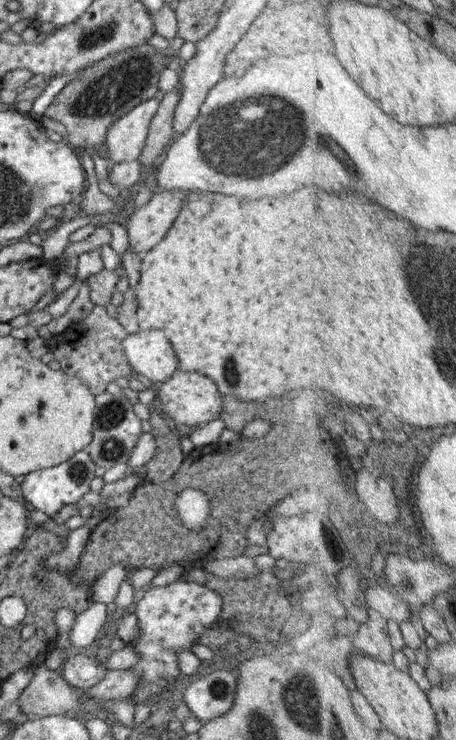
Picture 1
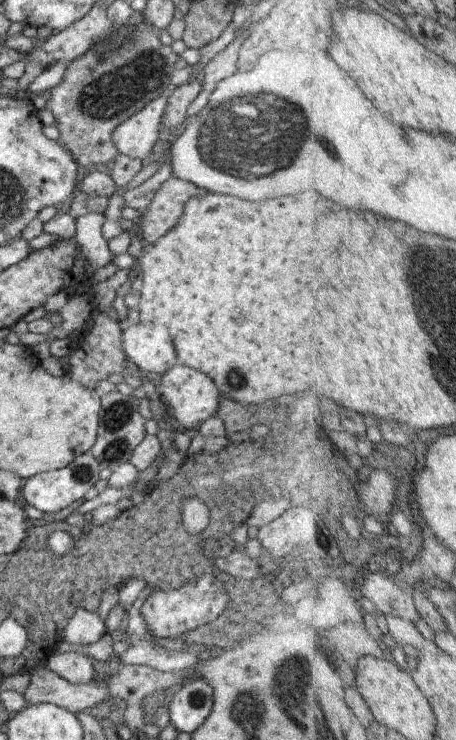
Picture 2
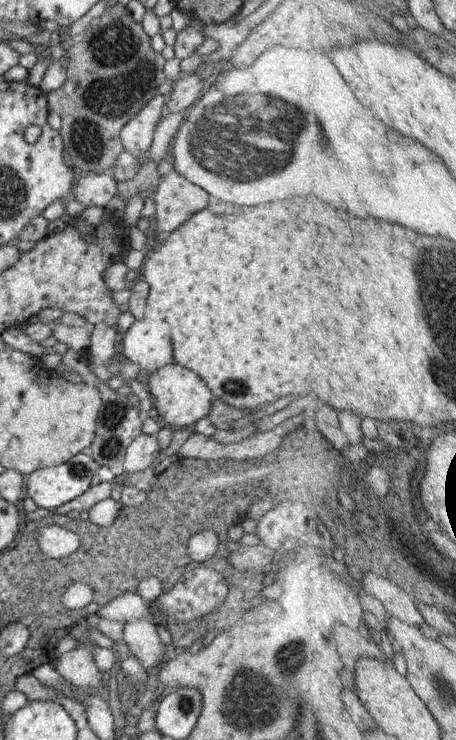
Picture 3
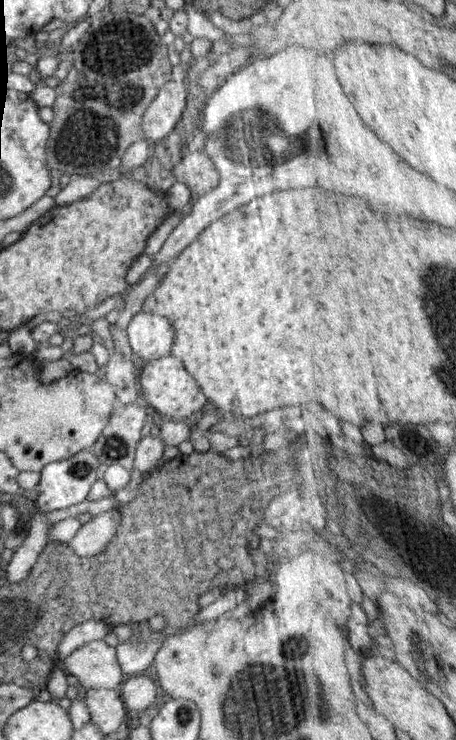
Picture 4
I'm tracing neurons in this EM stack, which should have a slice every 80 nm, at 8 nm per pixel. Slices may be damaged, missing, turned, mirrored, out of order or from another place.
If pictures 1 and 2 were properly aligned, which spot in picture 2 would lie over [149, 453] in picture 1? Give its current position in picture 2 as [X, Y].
[155, 453]

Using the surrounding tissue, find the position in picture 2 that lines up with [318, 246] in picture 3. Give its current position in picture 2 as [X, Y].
[319, 243]

